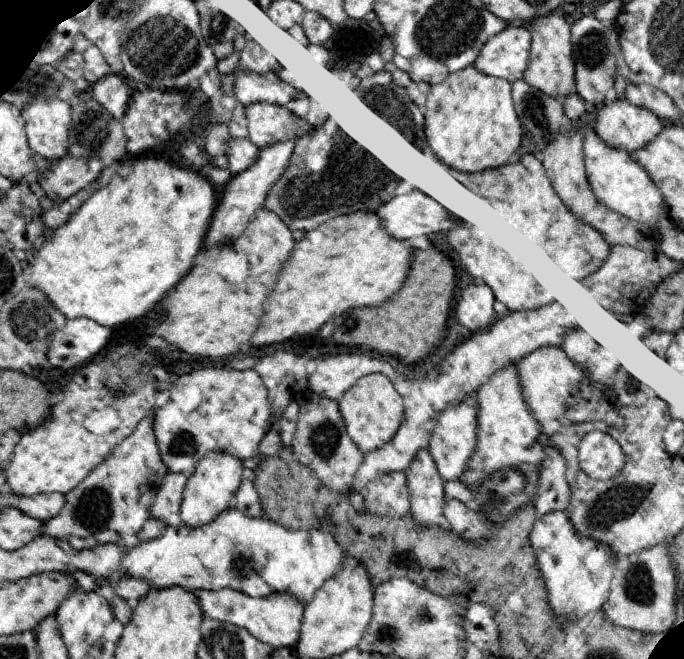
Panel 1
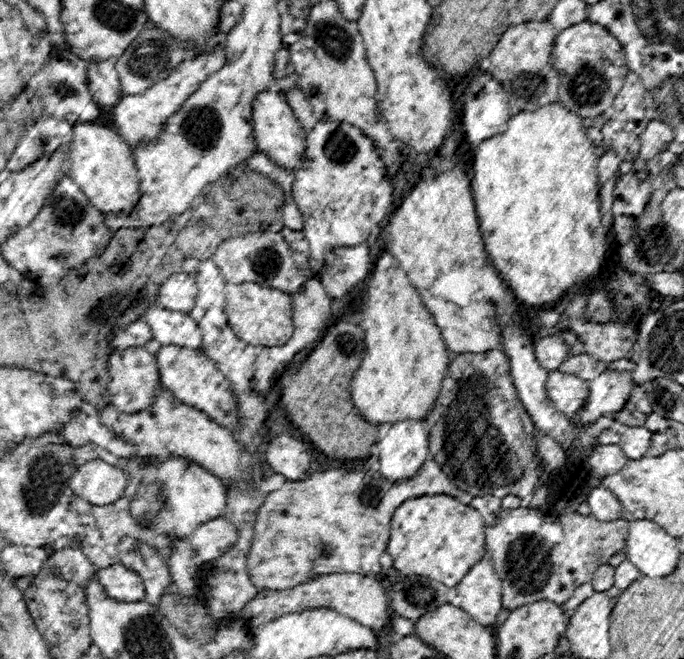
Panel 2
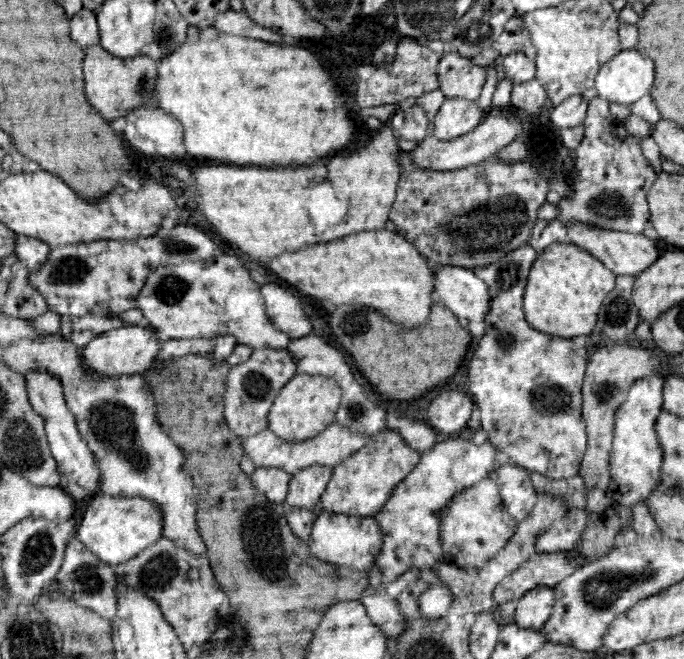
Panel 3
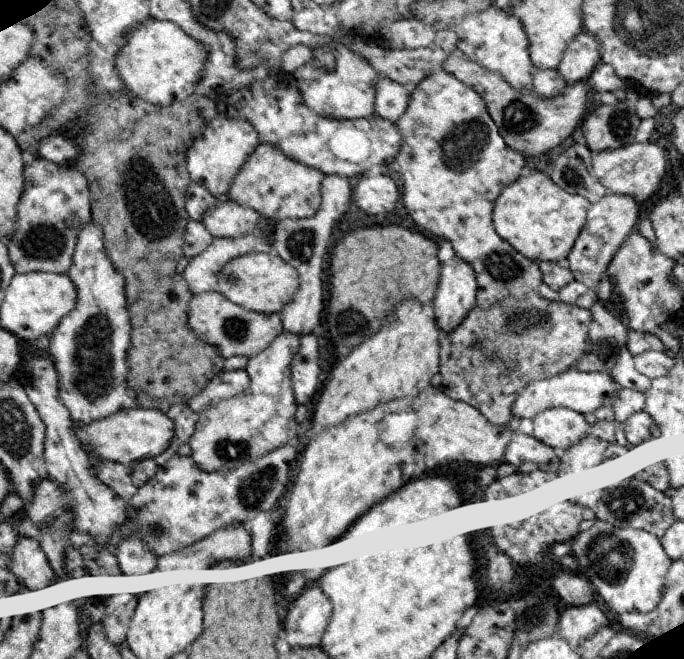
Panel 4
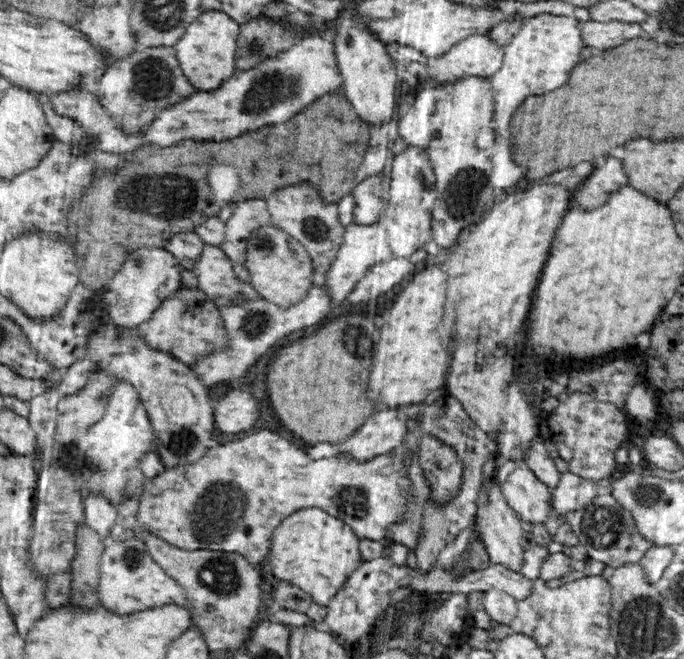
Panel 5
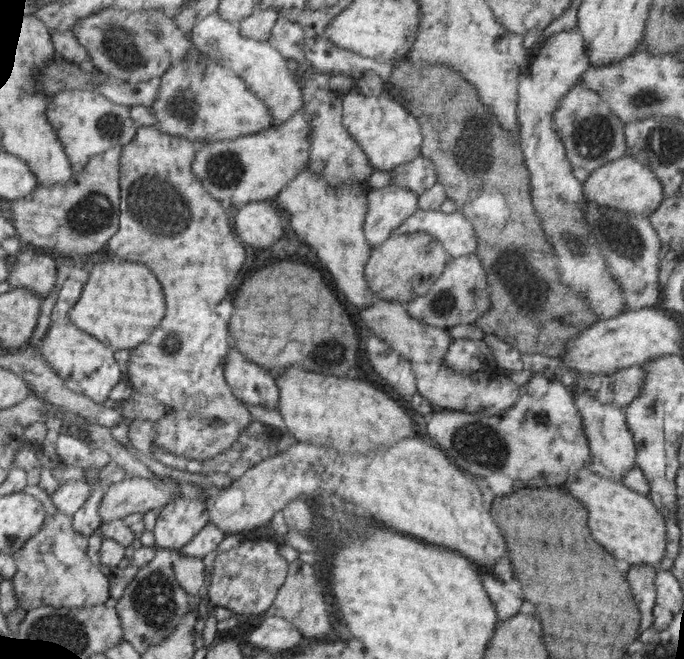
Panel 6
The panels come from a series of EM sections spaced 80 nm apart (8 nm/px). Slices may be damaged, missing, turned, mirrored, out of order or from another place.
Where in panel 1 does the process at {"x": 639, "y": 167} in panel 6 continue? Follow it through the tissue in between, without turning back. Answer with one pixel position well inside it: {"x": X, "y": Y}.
{"x": 336, "y": 618}

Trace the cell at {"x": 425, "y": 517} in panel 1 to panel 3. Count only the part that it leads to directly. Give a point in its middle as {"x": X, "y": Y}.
{"x": 306, "y": 487}

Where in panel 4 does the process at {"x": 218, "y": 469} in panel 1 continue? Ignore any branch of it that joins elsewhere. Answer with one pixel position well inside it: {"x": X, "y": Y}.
{"x": 138, "y": 433}

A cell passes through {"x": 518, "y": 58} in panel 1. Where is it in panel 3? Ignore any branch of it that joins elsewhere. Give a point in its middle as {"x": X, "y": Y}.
{"x": 628, "y": 254}

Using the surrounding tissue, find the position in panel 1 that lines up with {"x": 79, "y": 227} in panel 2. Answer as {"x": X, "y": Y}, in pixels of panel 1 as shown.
{"x": 391, "y": 617}

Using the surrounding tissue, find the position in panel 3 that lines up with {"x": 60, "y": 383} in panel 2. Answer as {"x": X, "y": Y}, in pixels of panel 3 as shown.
{"x": 328, "y": 616}

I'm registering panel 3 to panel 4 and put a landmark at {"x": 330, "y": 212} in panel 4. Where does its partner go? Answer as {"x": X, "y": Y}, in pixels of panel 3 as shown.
{"x": 400, "y": 423}

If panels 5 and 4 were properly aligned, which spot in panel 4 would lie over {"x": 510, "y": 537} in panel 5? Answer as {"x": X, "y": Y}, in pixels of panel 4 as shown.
{"x": 594, "y": 400}

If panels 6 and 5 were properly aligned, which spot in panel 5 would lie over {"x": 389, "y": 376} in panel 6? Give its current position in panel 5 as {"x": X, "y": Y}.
{"x": 389, "y": 283}

